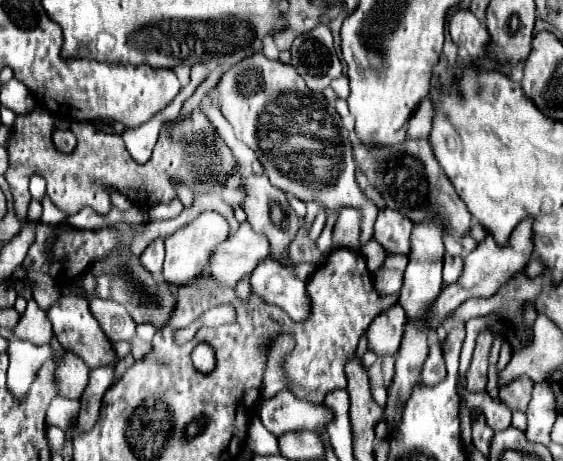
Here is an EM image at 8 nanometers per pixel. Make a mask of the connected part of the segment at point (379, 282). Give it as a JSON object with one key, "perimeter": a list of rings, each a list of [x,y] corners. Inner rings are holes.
{"perimeter":[[[382,267],[380,271],[374,273],[374,287],[378,289],[380,295],[392,295],[392,293],[400,291],[402,279],[404,279],[404,271],[394,271],[394,269]]]}

